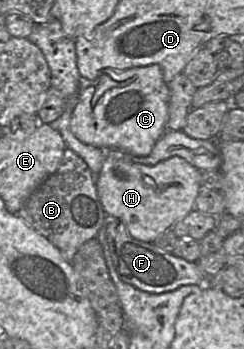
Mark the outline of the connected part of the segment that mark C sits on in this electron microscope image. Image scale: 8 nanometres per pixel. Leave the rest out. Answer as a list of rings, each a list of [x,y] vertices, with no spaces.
[[[158,64],[123,70],[103,69],[93,84],[84,89],[74,108],[70,130],[86,145],[99,149],[118,150],[135,157],[148,156],[166,130],[170,91]]]

